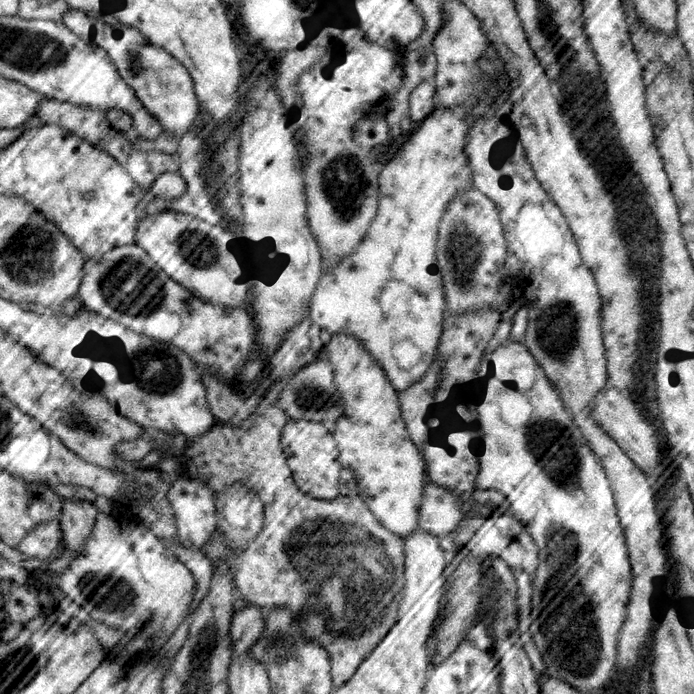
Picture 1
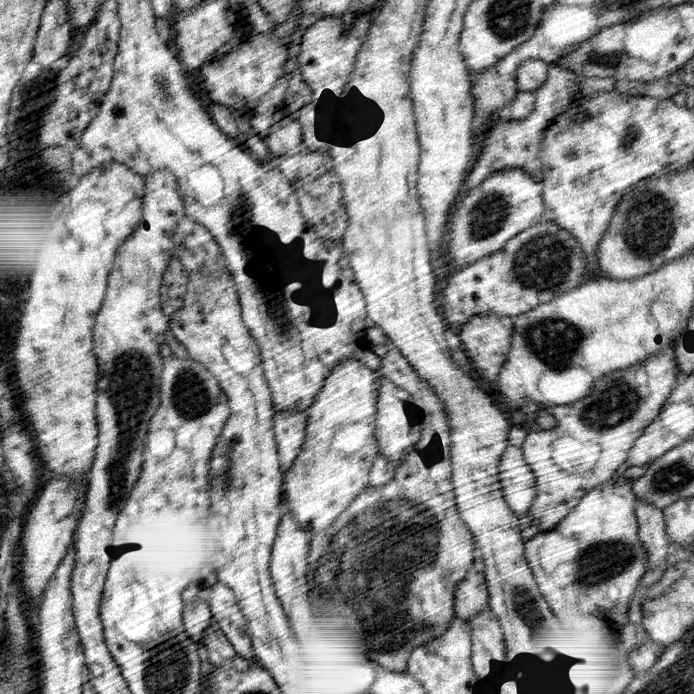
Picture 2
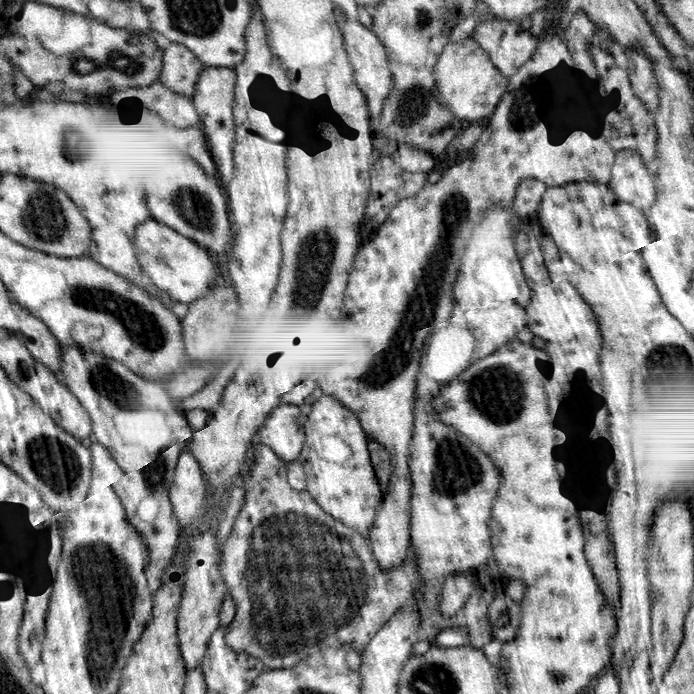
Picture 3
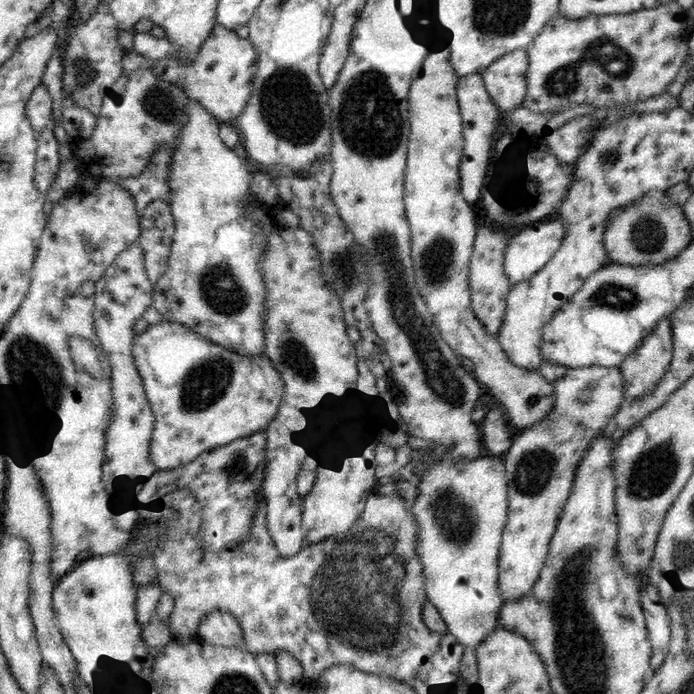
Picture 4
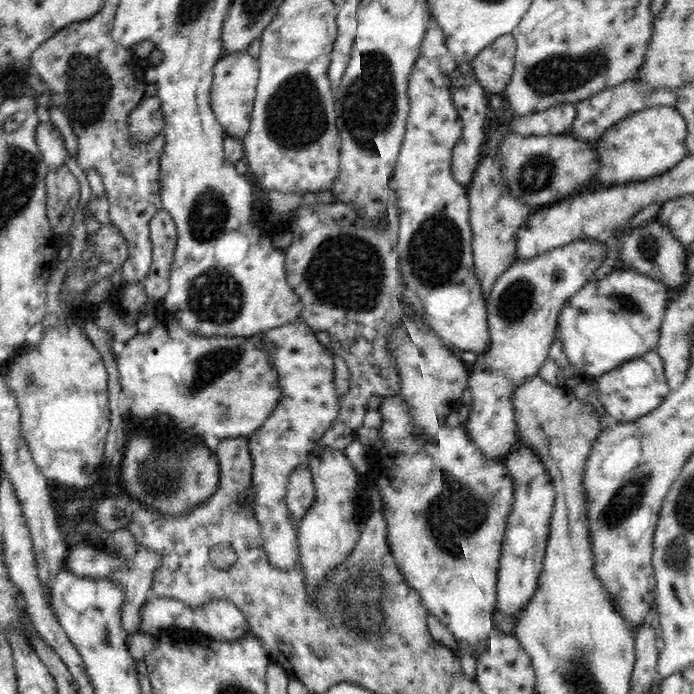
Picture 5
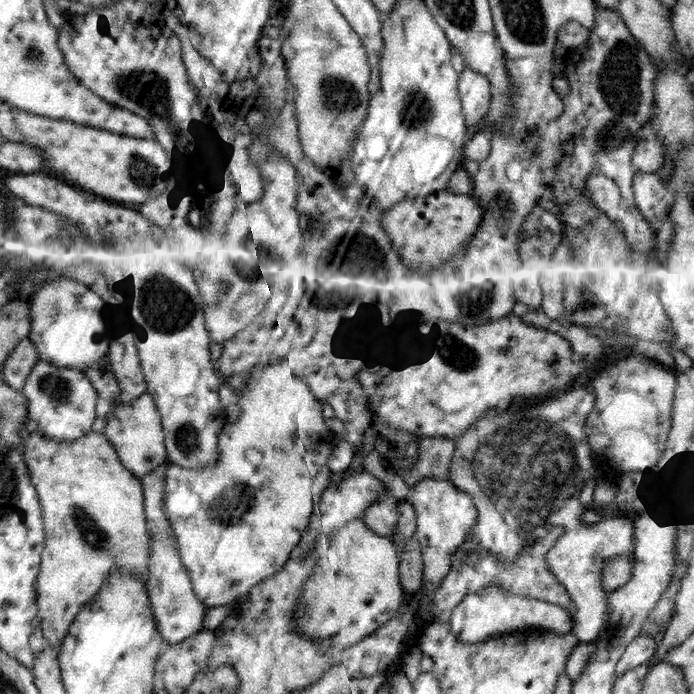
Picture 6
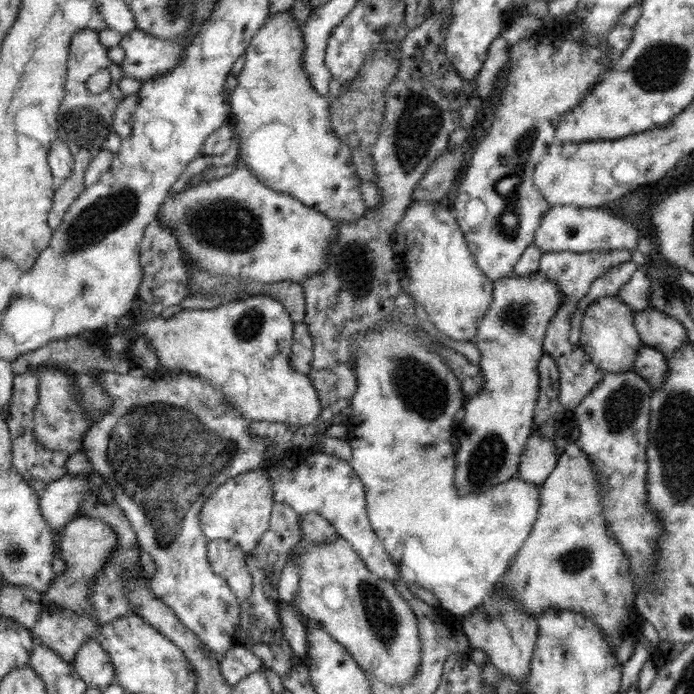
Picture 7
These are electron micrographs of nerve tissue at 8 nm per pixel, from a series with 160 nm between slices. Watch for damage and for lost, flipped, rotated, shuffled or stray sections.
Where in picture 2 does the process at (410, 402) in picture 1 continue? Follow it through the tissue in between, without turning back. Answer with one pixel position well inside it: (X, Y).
(290, 427)

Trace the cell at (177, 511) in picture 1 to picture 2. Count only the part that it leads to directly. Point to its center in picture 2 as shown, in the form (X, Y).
(518, 485)

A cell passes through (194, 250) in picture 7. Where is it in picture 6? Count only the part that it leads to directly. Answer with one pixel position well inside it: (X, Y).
(424, 230)

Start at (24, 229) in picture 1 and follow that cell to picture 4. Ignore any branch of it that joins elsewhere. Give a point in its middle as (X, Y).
(649, 232)

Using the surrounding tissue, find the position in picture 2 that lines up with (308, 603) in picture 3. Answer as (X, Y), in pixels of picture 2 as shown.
(362, 607)

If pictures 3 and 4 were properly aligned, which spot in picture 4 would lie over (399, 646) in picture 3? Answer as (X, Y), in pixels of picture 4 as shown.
(277, 656)

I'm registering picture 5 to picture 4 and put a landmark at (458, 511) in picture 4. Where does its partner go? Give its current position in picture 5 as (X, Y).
(459, 505)

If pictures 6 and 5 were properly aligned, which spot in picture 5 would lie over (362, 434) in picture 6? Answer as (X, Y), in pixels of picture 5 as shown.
(319, 432)

